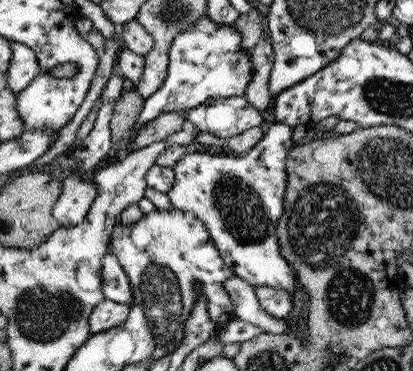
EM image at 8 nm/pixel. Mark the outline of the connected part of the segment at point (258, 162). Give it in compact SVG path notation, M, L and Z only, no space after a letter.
M275 122L261 137L261 141L245 154L237 155L227 151L222 154L197 151L187 153L172 167L176 183L166 194L175 208L194 213L199 220L203 221L220 256L227 267L233 270L234 275L244 279L254 288L259 285L271 286L287 290L289 294L294 295L295 272L281 253L277 231L275 231L280 214L283 214L288 178L287 154L295 144L291 137L292 133L291 126Z

